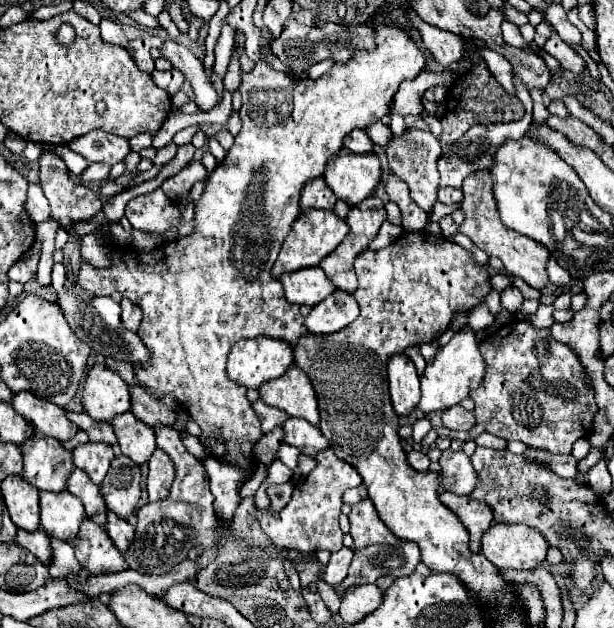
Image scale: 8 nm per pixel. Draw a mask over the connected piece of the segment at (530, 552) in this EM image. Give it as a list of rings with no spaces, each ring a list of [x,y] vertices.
[[[493,524],[485,536],[481,552],[497,568],[533,570],[547,556],[549,544],[539,530],[527,524]]]

